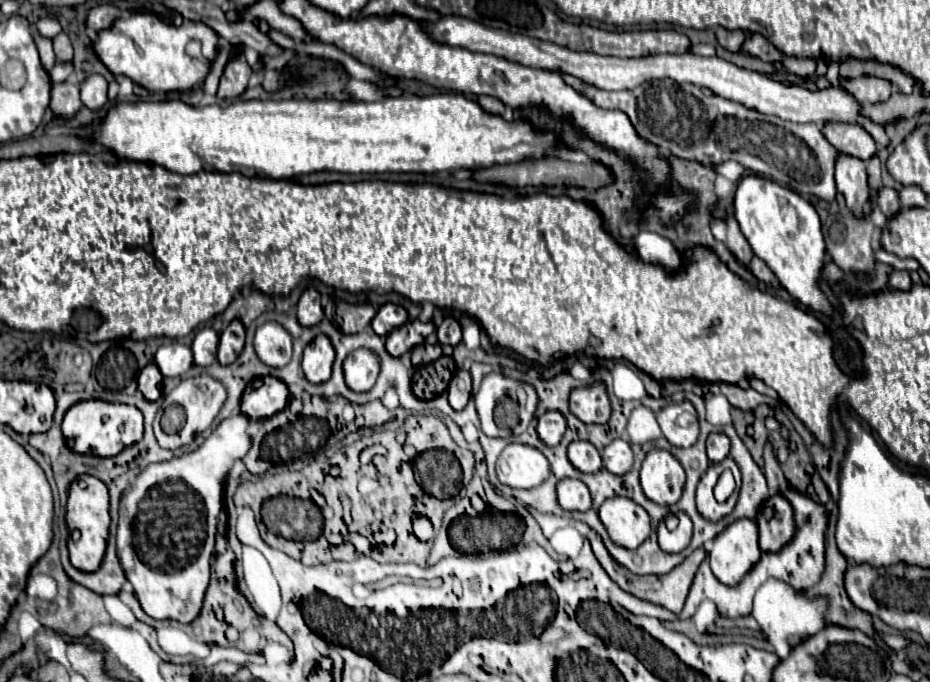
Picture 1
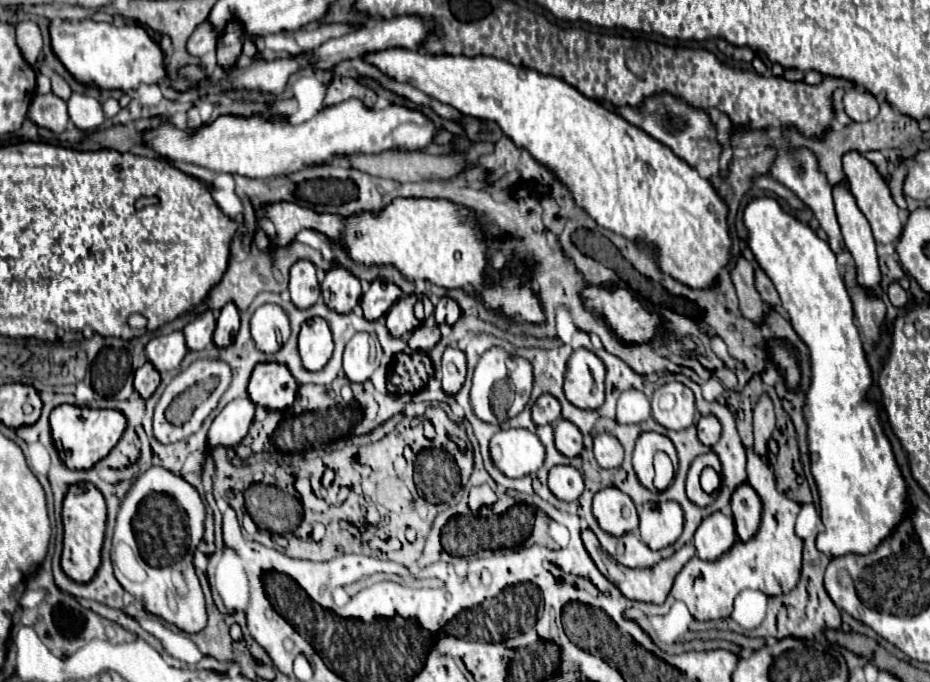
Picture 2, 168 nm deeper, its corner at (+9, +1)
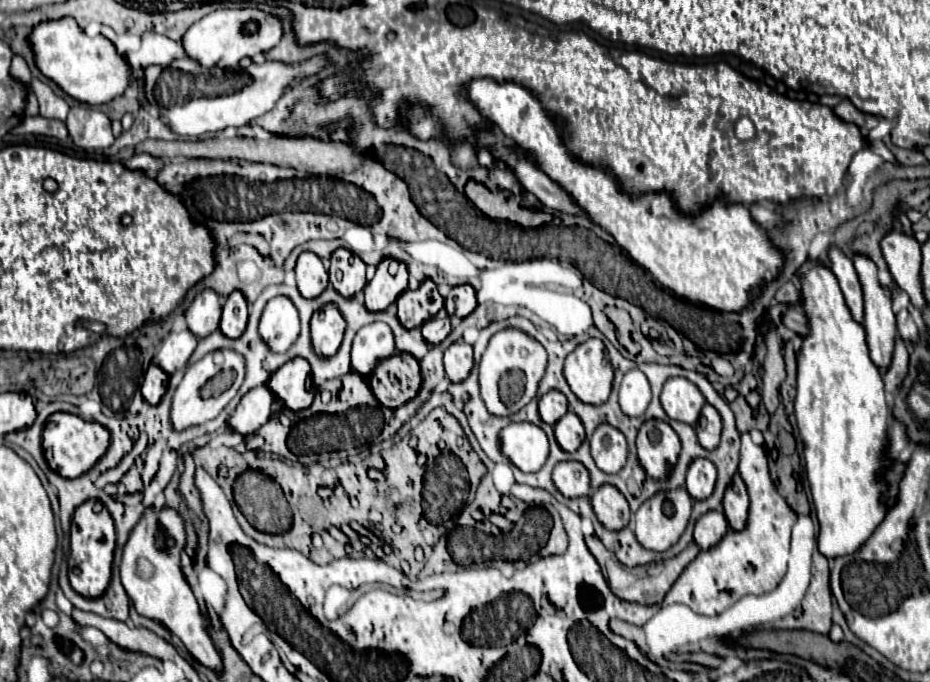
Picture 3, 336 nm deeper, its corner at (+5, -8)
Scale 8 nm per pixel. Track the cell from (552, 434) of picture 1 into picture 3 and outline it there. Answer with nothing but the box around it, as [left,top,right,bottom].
[538,391,568,425]

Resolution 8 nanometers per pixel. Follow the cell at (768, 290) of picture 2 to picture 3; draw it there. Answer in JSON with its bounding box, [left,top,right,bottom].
[782,303,806,335]

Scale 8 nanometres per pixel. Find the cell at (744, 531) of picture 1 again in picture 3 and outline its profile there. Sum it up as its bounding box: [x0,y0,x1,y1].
[694,511,728,551]

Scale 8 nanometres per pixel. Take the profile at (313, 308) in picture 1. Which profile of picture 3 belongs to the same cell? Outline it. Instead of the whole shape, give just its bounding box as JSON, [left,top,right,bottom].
[296,253,328,299]

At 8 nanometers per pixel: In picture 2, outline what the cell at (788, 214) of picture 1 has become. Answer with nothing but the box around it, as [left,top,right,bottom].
[744,198,908,556]

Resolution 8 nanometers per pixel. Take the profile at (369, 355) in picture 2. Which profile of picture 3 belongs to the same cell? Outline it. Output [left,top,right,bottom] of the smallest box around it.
[352,323,394,377]

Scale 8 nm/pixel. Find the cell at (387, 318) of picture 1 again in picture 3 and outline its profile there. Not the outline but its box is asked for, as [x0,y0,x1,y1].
[364,259,408,313]

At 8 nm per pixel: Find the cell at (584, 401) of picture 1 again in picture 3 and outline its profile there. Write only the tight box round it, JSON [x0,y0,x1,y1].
[564,339,614,405]

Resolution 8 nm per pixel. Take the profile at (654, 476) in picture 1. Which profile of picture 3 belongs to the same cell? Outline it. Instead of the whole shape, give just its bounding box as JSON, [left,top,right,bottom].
[636,421,680,481]

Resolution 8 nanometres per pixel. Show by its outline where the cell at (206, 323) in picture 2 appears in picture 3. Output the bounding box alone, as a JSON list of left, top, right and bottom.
[186,289,222,339]

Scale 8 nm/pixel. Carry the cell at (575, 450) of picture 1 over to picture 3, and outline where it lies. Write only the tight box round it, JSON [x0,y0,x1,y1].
[554,411,584,453]

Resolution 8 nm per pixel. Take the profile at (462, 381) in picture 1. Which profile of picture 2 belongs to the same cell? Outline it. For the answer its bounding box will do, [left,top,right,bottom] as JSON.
[442,346,466,394]

